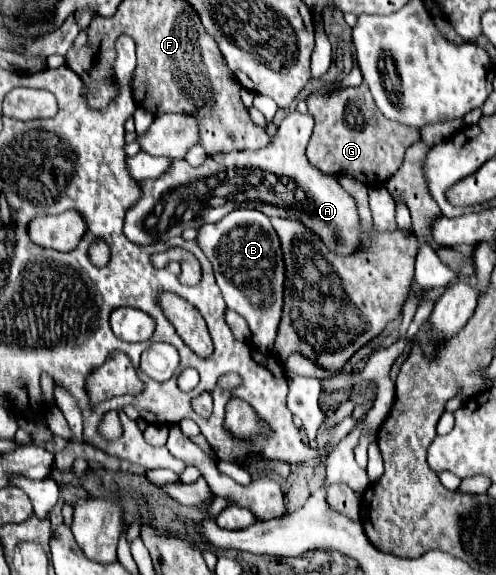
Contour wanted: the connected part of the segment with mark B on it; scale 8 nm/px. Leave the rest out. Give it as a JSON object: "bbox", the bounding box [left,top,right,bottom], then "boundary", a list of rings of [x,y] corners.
{"bbox":[196,210,282,350],"boundary":[[[234,210],[216,224],[204,224],[196,242],[214,266],[216,284],[222,290],[226,306],[238,312],[252,330],[252,344],[260,350],[272,350],[274,332],[282,312],[282,250],[270,218],[258,210]]]}

